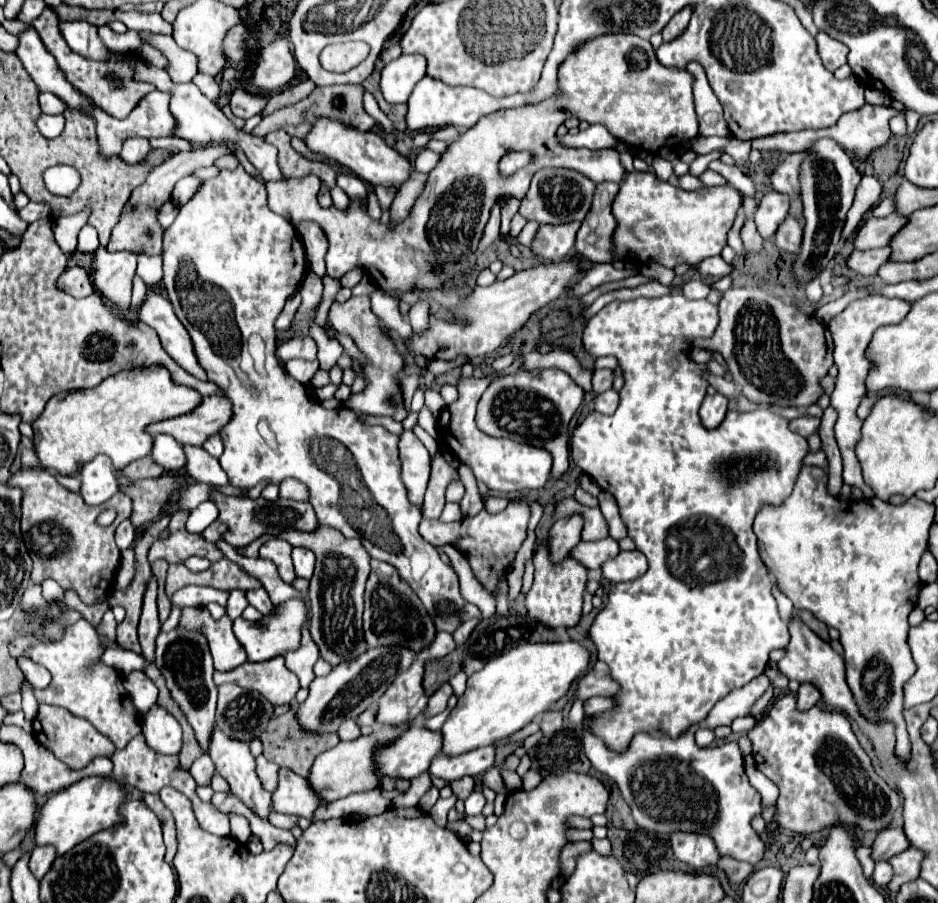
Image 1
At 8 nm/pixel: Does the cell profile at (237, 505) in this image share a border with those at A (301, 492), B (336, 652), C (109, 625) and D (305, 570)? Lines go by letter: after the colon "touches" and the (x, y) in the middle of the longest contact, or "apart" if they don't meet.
A: touches (293, 499)
B: touches (300, 529)
C: apart
D: apart

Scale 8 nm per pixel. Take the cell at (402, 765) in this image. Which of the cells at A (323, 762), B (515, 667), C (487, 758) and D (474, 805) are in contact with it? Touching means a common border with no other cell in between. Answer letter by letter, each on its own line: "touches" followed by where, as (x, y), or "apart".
A: touches (383, 746)
B: touches (442, 740)
C: touches (431, 761)
D: apart

